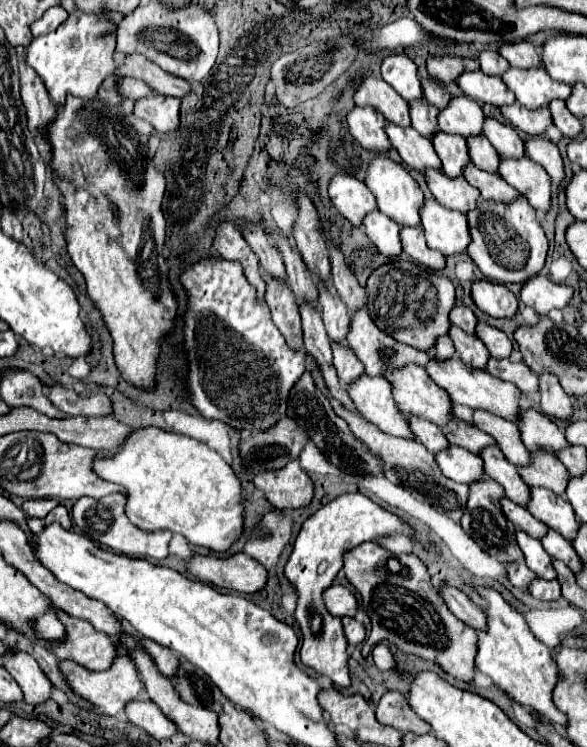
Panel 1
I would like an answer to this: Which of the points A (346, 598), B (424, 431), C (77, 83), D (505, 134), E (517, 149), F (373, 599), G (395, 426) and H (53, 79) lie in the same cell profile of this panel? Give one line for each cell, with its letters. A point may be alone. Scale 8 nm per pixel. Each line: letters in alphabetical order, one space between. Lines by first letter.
A
B
C H
D E
F
G

